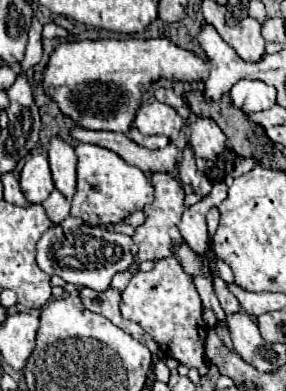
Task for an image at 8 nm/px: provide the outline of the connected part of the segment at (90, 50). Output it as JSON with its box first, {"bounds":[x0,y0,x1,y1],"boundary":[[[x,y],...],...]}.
{"bounds":[44,39,208,133],"boundary":[[[100,39],[62,43],[50,55],[44,89],[84,129],[126,133],[134,121],[142,93],[160,77],[178,81],[204,81],[208,61],[198,59],[168,39]]]}

